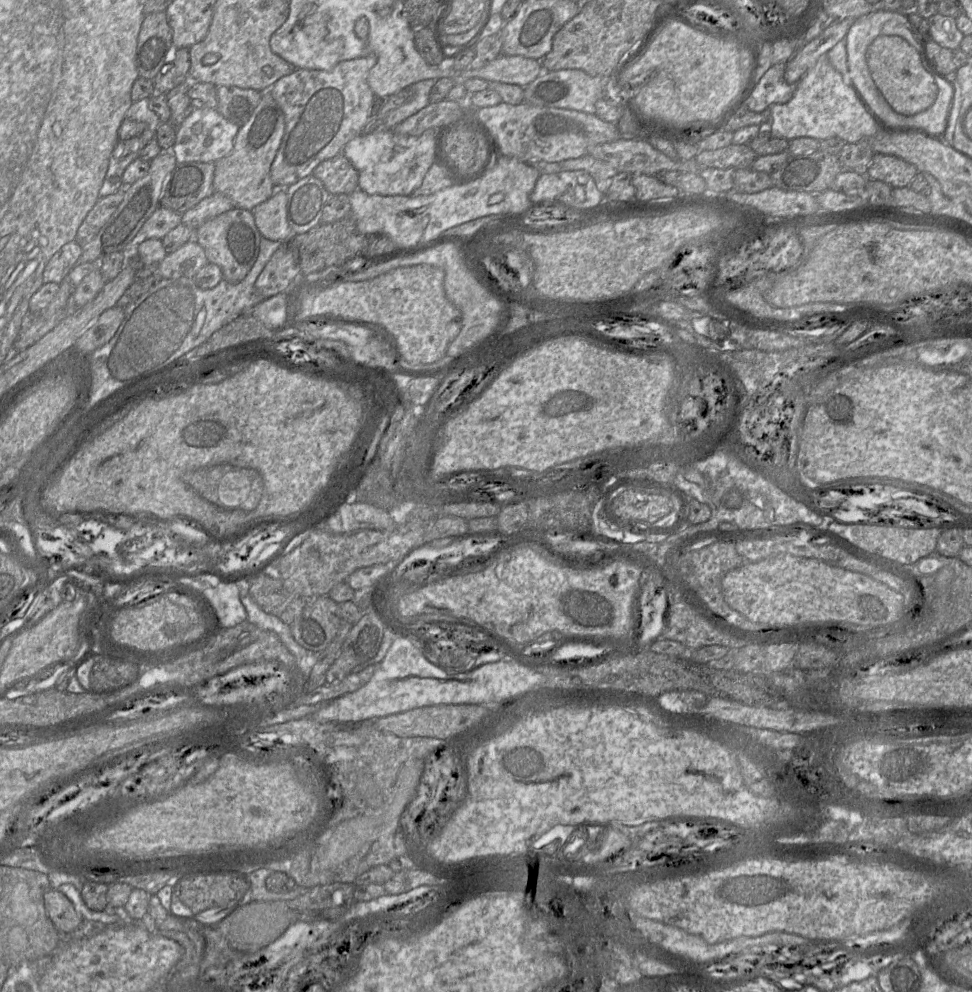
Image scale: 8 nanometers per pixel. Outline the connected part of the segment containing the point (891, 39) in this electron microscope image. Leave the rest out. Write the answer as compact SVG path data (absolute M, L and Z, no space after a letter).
M879 35L868 46L866 60L871 77L888 104L899 114L912 116L927 110L936 100L938 87L924 57L897 35Z

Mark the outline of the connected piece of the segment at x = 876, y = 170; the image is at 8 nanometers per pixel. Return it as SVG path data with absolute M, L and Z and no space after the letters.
M875 153L866 177L882 181L892 188L902 188L909 186L917 173L914 165L898 157Z

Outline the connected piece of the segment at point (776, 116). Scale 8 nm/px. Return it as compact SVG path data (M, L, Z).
M827 54L821 55L816 64L801 78L788 102L770 106L770 121L764 128L767 128L773 136L788 141L799 137L811 137L817 140L839 137L846 143L853 143L872 139L879 132L881 133L879 124L864 106L850 81L848 85L844 83L841 73L832 66Z

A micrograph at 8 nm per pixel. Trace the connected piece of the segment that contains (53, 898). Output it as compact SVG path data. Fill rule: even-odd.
M50 888L43 898L47 915L62 936L69 935L83 921L72 902L63 893Z

